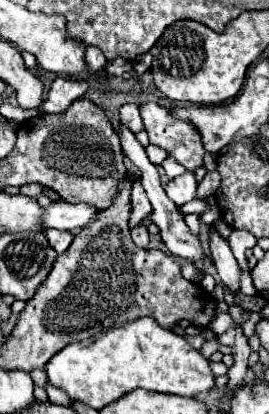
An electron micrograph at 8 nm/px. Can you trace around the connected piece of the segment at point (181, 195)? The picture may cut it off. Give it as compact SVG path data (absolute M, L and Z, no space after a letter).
M185 172L185 174L181 174L181 176L173 178L173 180L169 180L165 192L167 192L167 196L169 196L177 206L181 206L181 204L193 200L195 194L197 194L195 174L193 174L193 172Z

